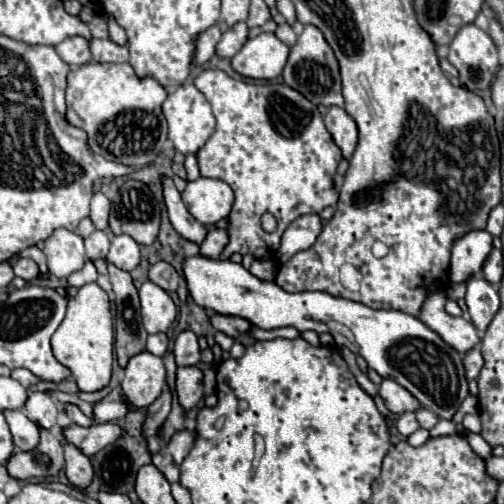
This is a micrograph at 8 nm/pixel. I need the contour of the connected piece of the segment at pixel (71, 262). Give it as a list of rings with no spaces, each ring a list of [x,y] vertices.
[[[56,229],[52,237],[46,239],[44,253],[48,259],[48,271],[60,279],[82,269],[86,261],[82,237],[66,229]]]

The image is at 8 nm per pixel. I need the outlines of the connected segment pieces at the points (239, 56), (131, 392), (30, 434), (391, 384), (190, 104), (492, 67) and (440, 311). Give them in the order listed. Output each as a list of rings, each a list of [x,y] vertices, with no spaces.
[[[260,33],[248,39],[244,47],[232,57],[232,67],[236,73],[252,79],[276,79],[288,59],[288,45],[284,45],[274,33]]]
[[[142,351],[130,357],[128,365],[124,367],[124,379],[120,385],[132,405],[140,409],[152,405],[166,385],[162,357],[152,355],[150,351]]]
[[[22,409],[6,411],[4,417],[10,425],[12,441],[18,451],[30,451],[30,447],[38,445],[38,427],[26,417],[26,413]]]
[[[382,379],[378,393],[384,399],[386,407],[390,409],[390,413],[406,413],[406,411],[416,411],[420,407],[420,403],[392,379]]]
[[[184,83],[182,87],[170,91],[170,95],[166,97],[166,101],[162,105],[162,113],[164,113],[164,117],[168,121],[168,127],[170,127],[168,129],[168,139],[174,143],[174,149],[180,151],[182,155],[196,153],[216,129],[216,121],[214,121],[208,99],[192,83]]]
[[[474,23],[456,33],[448,47],[448,61],[458,69],[460,85],[470,91],[488,89],[500,67],[494,41]]]
[[[430,285],[418,319],[458,353],[466,353],[480,341],[480,337],[470,321],[464,317],[452,317],[444,311],[444,295],[448,295],[444,287]]]

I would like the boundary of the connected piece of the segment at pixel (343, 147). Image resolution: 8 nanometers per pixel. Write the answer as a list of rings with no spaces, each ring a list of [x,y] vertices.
[[[330,107],[328,113],[324,115],[324,123],[334,143],[340,147],[342,157],[350,159],[358,143],[358,129],[356,129],[354,119],[342,107]]]

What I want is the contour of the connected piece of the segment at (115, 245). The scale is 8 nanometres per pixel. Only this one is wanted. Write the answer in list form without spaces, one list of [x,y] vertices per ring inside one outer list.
[[[116,235],[110,241],[108,261],[124,271],[132,271],[140,263],[140,245],[130,235]]]

